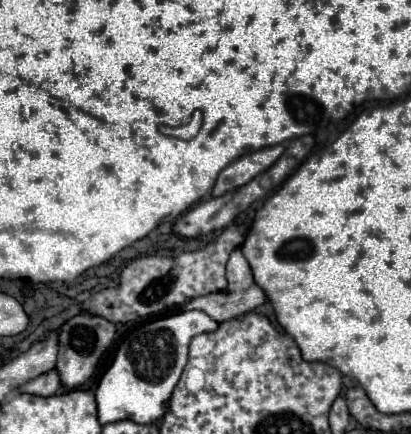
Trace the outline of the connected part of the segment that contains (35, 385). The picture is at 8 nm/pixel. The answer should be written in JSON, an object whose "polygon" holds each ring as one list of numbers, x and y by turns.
{"polygon":[[50,370,18,388,18,392,22,392,22,394,26,392,26,394,34,394,34,396,44,396,44,398,56,394,58,390,60,390,60,376,56,370]]}

